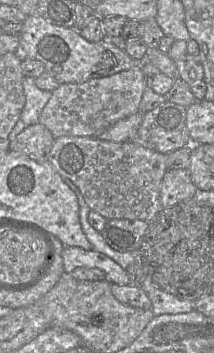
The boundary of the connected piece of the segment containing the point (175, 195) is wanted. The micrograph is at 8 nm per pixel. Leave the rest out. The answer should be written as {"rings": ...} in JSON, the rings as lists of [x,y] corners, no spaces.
{"rings":[[[188,169],[168,170],[161,186],[162,208],[169,208],[179,202],[196,198],[198,191]]]}

